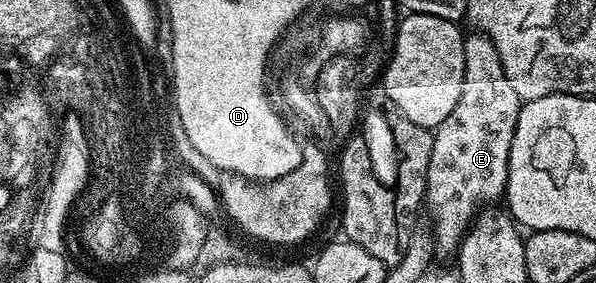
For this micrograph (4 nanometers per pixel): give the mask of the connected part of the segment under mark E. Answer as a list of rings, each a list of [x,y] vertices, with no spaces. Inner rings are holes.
[[[470,33],[464,38],[464,85],[460,89],[460,101],[456,109],[444,117],[440,126],[433,128],[432,161],[428,161],[428,181],[426,182],[425,210],[430,210],[430,219],[434,222],[434,254],[457,256],[466,230],[475,215],[487,205],[494,205],[505,196],[508,181],[508,153],[512,149],[512,137],[516,133],[516,121],[522,108],[516,89],[508,82],[508,73],[496,53],[496,45],[487,35]]]

